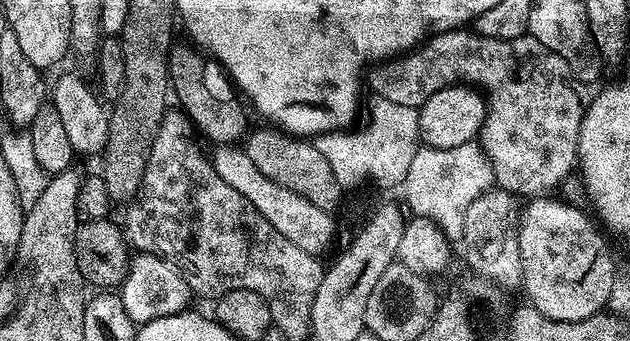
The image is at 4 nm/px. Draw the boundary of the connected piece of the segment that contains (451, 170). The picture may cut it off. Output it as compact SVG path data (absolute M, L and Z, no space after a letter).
M477 141L450 149L433 149L423 145L413 157L403 182L406 206L414 216L432 220L444 228L447 238L459 239L463 235L462 226L457 225L460 217L473 201L492 190L494 180L491 162Z

